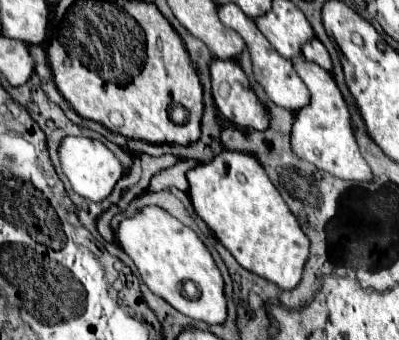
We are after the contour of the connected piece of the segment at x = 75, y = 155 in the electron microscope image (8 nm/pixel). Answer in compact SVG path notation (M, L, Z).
M65 137L59 145L59 161L73 191L91 201L103 201L123 175L123 167L117 157L101 141L87 137Z

